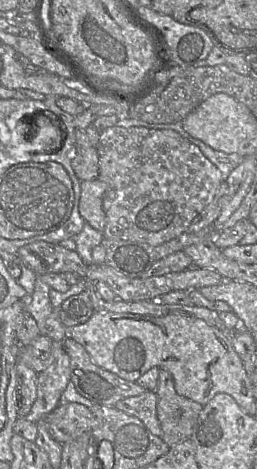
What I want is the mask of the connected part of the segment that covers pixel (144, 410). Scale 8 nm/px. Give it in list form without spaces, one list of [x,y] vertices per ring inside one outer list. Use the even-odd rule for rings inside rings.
[[[147,390],[138,396],[122,399],[115,404],[115,408],[141,420],[155,436],[162,436],[162,429],[157,418],[157,395],[155,391]]]

